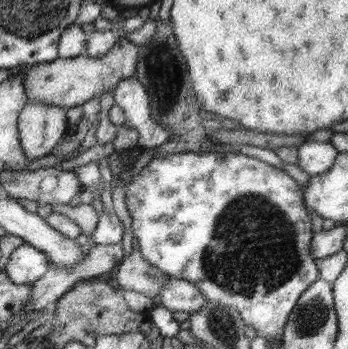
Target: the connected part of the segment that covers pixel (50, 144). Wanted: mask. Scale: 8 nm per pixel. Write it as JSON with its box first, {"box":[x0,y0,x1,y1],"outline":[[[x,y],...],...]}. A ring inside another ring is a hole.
{"box":[19,101,68,159],"outline":[[[29,101],[20,112],[19,136],[28,159],[51,153],[62,142],[68,126],[67,108]]]}

